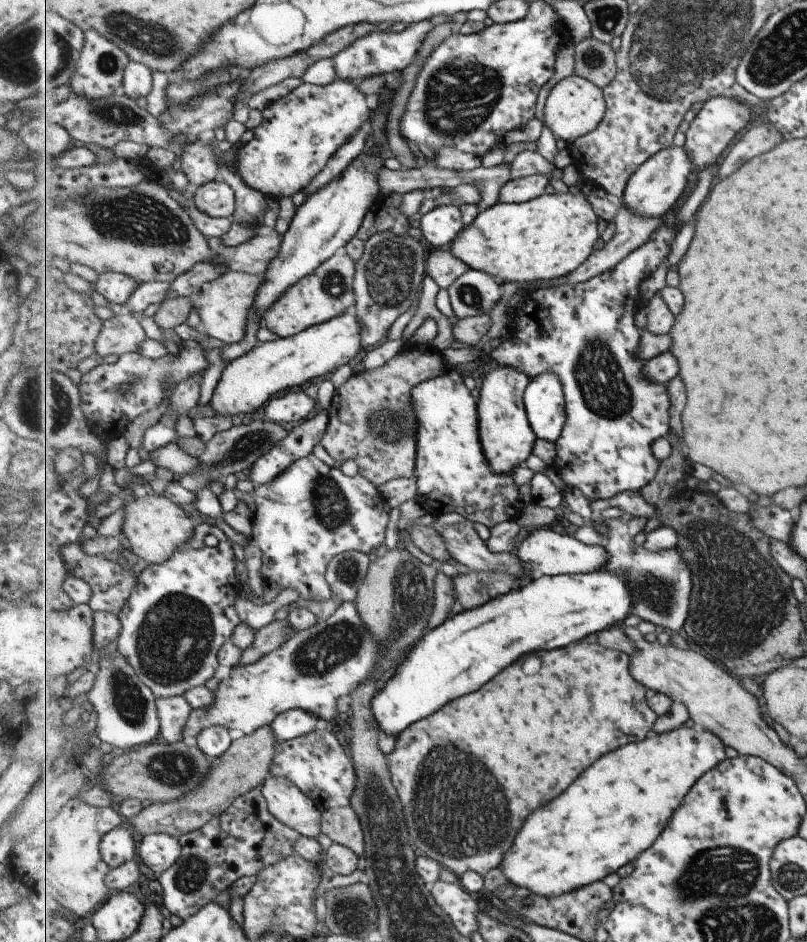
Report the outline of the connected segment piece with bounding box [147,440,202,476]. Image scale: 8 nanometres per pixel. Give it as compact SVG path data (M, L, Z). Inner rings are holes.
M176 440L163 448L155 449L148 454L147 459L159 468L171 470L175 476L191 475L202 464L199 457L187 454L180 446L177 446Z

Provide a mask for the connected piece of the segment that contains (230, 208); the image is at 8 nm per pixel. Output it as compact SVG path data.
M220 178L205 183L194 191L196 207L213 218L231 218L236 211L236 192Z

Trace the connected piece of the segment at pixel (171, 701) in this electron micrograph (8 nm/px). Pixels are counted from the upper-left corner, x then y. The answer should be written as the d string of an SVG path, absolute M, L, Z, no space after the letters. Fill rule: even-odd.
M185 695L157 698L158 715L162 722L161 739L167 743L185 740L184 728L194 708Z

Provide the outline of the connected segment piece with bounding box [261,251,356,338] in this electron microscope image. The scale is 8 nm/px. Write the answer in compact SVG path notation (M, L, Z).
M345 251L337 252L315 272L302 277L297 284L283 293L278 302L262 316L262 324L276 334L277 338L283 338L340 317L356 304L355 279L355 259Z

